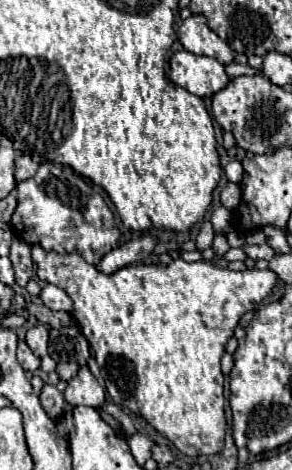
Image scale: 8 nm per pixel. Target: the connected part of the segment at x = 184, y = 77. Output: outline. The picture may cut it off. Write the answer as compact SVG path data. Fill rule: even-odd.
M180 50L170 60L170 80L186 88L194 96L214 96L228 84L224 66L210 56L198 56L188 50Z

